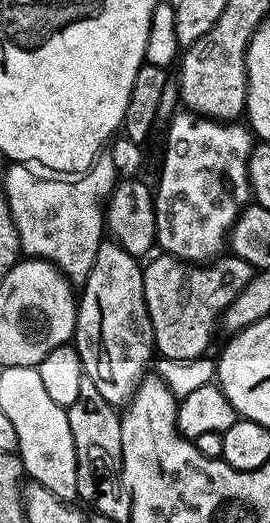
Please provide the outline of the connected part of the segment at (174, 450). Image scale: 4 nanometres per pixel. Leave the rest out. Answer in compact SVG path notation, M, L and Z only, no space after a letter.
M155 373L144 375L131 402L121 411L121 478L125 487L131 481L143 481L143 477L147 475L147 471L143 471L143 465L159 465L161 459L165 459L165 463L179 459L189 459L195 463L201 458L203 454L194 442L179 433L179 426L175 423L178 412L177 397L167 388L165 381Z

